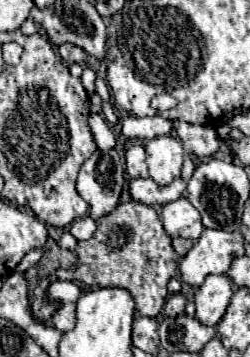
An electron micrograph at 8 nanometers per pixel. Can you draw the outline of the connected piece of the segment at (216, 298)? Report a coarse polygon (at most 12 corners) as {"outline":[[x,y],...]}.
{"outline":[[207,276],[195,292],[195,318],[217,326],[233,296],[227,276]]}

